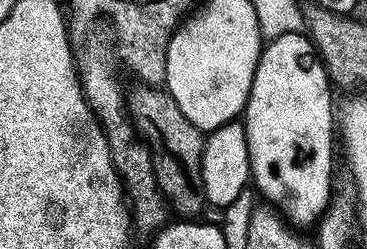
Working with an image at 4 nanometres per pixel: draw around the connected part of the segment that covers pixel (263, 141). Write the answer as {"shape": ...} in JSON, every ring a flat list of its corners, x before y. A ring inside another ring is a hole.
{"shape":[[292,31,264,44,243,112,252,186,259,192,260,198,261,195,265,198,262,200,266,204,276,207,290,224,298,228,312,228,331,202,329,186,333,183,335,103,333,107,333,95,329,87,331,80,313,40,308,34]]}

